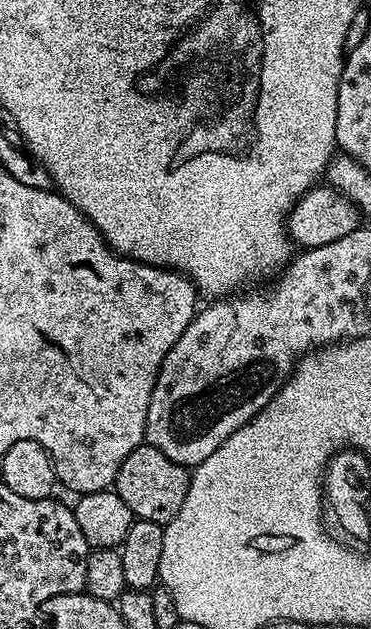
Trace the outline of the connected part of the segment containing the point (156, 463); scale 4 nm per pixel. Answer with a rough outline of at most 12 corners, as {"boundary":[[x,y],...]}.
{"boundary":[[145,443],[114,492],[133,518],[165,526],[182,511],[185,466]]}

